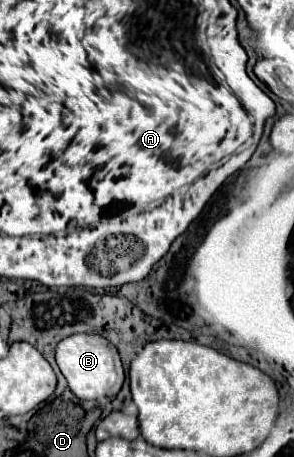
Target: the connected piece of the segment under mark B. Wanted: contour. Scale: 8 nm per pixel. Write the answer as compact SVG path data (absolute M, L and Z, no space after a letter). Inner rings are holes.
M78 333L70 335L68 339L62 339L56 347L56 363L62 375L66 377L70 391L76 393L82 401L118 395L118 391L124 385L124 367L120 363L120 355L116 347L102 335Z

